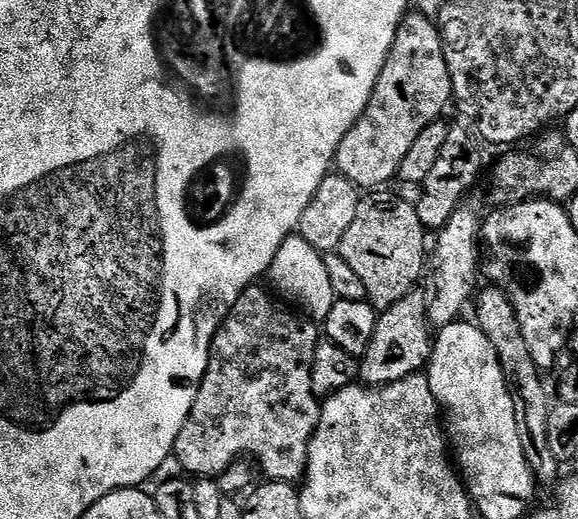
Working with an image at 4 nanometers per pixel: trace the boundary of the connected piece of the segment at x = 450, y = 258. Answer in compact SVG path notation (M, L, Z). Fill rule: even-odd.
M464 204L464 205L461 205L460 208L457 208L455 214L453 214L451 216L450 222L447 222L447 226L445 226L443 229L440 229L438 231L438 234L436 235L436 236L438 236L437 246L435 248L434 256L433 256L433 253L431 256L431 272L432 272L432 268L433 268L433 296L432 296L432 292L431 292L430 298L428 299L428 301L429 301L428 318L429 318L430 325L432 327L435 327L436 329L439 329L439 330L444 328L445 326L453 323L454 321L456 321L464 313L462 311L464 310L467 302L469 301L469 303L470 303L472 301L472 298L474 297L474 294L476 293L476 290L478 287L477 272L478 272L478 276L479 276L479 271L481 268L480 234L483 230L483 225L481 225L478 214L473 209L471 209L469 207L470 207L470 205Z

